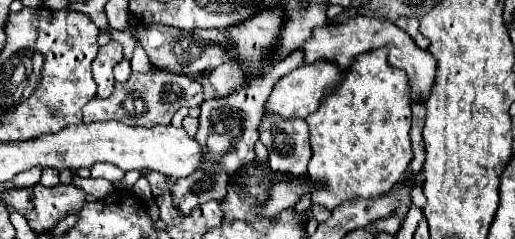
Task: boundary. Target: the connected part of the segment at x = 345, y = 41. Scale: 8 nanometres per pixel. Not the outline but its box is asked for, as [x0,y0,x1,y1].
[303,17,437,99]

